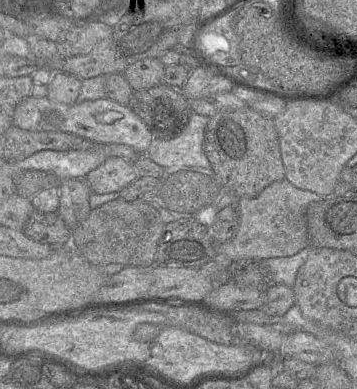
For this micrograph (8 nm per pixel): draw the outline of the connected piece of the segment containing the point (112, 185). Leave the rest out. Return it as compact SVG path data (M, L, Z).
M111 156L90 171L86 180L91 192L107 194L122 190L138 177L134 164L121 157Z

